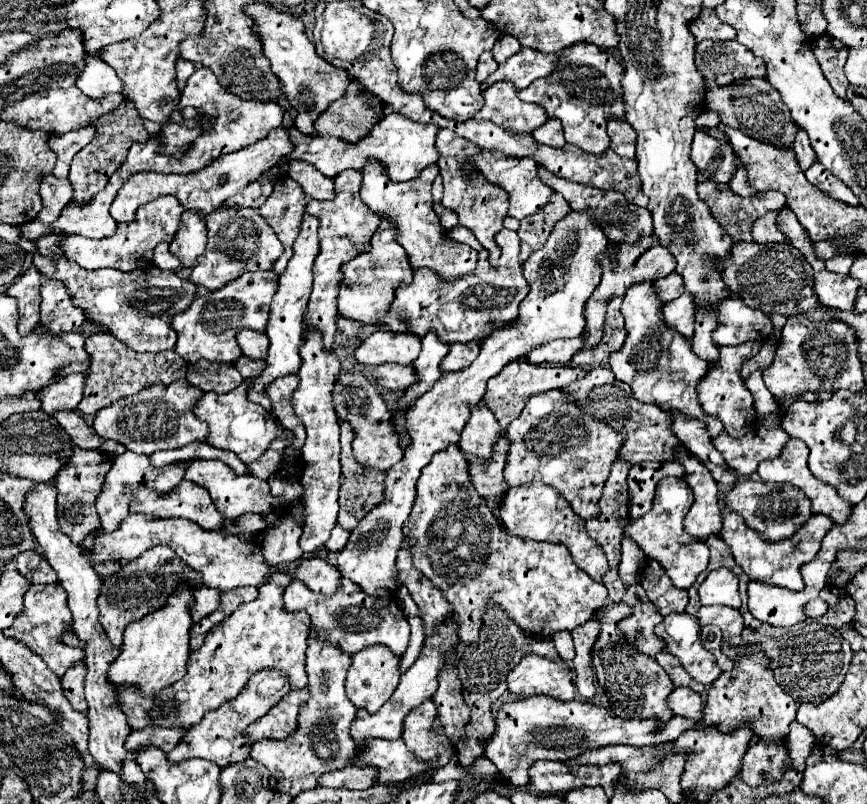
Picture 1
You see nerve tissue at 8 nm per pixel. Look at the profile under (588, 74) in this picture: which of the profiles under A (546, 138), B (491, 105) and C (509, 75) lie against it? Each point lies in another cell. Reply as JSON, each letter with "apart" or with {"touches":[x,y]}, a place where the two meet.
{"A":{"touches":[561,126]},"B":{"touches":[533,102]},"C":{"touches":[544,76]}}

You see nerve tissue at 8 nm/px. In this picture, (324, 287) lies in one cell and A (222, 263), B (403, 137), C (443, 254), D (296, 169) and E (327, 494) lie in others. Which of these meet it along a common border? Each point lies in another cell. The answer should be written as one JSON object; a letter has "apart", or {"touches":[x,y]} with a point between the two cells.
{"A":"apart","B":{"touches":[347,169]},"C":{"touches":[364,202]},"D":{"touches":[326,199]},"E":{"touches":[321,336]}}

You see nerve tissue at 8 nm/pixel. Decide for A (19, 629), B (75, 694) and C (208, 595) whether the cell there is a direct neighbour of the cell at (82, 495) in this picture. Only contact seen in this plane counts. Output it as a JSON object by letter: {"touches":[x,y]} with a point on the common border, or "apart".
{"A":"apart","B":"apart","C":"apart"}

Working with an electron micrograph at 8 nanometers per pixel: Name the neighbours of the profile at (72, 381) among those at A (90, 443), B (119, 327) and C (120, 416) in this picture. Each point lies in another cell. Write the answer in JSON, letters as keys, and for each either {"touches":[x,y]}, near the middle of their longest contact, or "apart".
{"A":{"touches":[64,410]},"B":"apart","C":"apart"}

